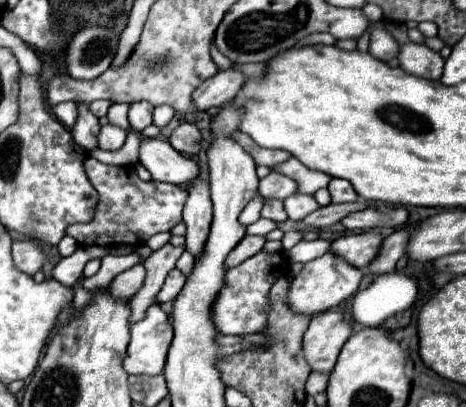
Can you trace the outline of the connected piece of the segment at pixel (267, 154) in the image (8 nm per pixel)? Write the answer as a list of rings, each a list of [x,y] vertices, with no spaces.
[[[235,133],[235,141],[257,161],[257,165],[267,165],[267,167],[277,167],[281,163],[285,163],[285,159],[291,157],[289,151],[275,151],[275,149],[265,149],[265,147],[259,147],[247,133]]]

